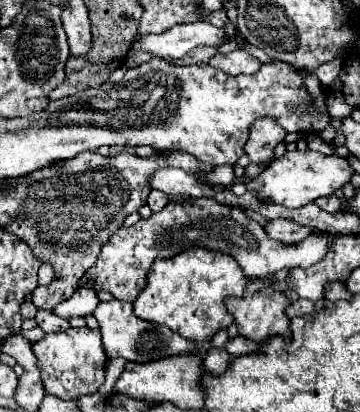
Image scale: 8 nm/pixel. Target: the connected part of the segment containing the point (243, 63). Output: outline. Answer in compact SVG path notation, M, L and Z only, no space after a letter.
M234 50L230 54L224 54L224 56L216 54L214 58L210 58L210 66L226 74L238 76L238 74L256 74L262 62L254 58L248 50Z

